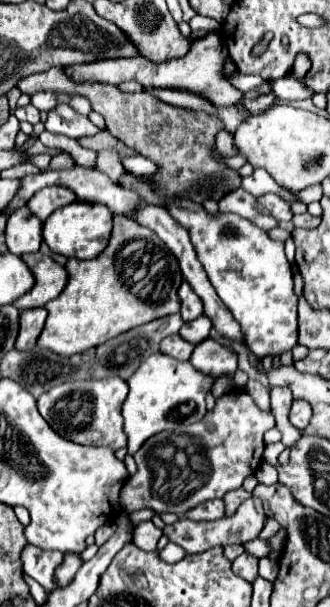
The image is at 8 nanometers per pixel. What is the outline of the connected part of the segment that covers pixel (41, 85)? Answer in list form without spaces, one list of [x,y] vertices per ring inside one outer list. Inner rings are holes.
[[[52,68],[50,72],[38,72],[24,80],[20,80],[18,88],[24,94],[36,94],[42,90],[50,92],[68,92],[78,96],[88,96],[92,110],[104,116],[106,128],[112,136],[120,138],[134,150],[138,150],[142,156],[150,158],[160,166],[160,172],[152,176],[152,180],[160,180],[164,184],[164,190],[172,196],[176,192],[178,196],[188,196],[190,200],[204,202],[208,196],[214,200],[220,200],[230,190],[236,190],[240,186],[238,172],[232,172],[230,168],[220,168],[210,158],[208,148],[214,148],[214,136],[218,130],[222,130],[222,122],[216,116],[202,114],[200,118],[194,112],[172,108],[158,98],[154,98],[148,92],[122,92],[118,86],[100,84],[100,82],[74,82],[68,72],[62,68]]]

